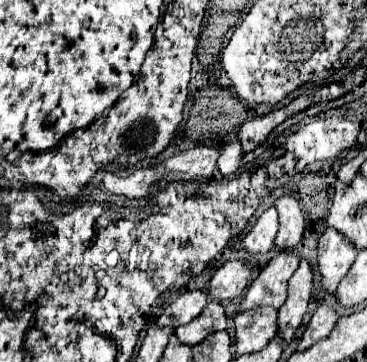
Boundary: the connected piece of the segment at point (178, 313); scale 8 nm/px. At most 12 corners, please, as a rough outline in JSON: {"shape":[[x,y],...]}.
{"shape":[[188,290],[160,316],[160,326],[182,326],[208,304],[206,290]]}

